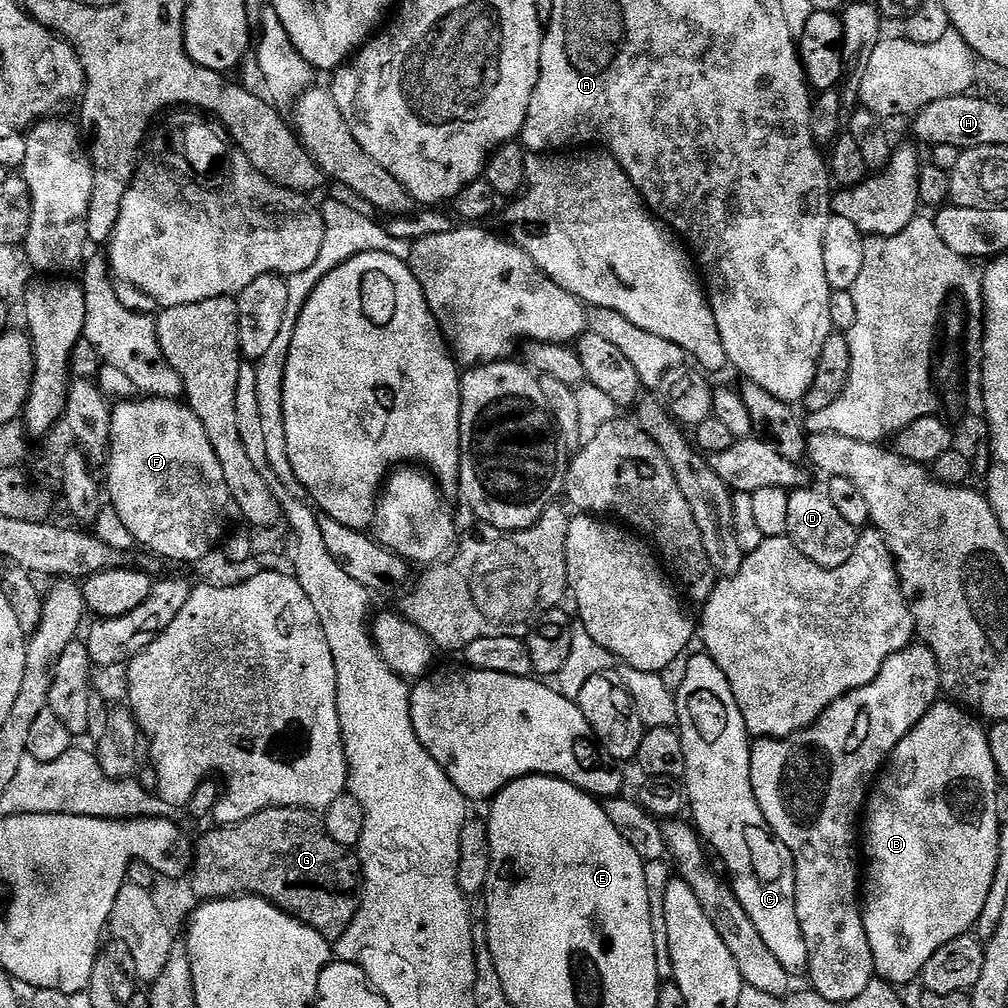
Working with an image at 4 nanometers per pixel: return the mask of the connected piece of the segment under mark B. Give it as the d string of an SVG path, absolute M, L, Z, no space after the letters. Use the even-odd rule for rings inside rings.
M952 702L933 704L916 729L892 751L862 816L862 852L866 857L864 925L879 979L893 986L913 983L946 942L954 942L954 938L975 929L998 870L1002 821L996 784L998 777L985 725Z

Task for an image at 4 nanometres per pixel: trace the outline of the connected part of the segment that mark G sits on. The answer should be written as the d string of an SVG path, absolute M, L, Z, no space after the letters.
M267 808L237 824L216 826L213 832L206 833L200 841L197 839L194 844L194 863L190 873L190 883L197 901L209 902L230 900L238 896L258 896L262 900L271 902L274 907L281 908L283 912L287 912L295 920L300 920L306 926L318 930L318 934L322 934L328 941L335 942L346 934L346 930L352 925L354 918L358 914L364 891L364 871L360 869L359 855L346 846L338 846L338 842L334 842L334 838L330 838L323 819L315 811L307 808Z

